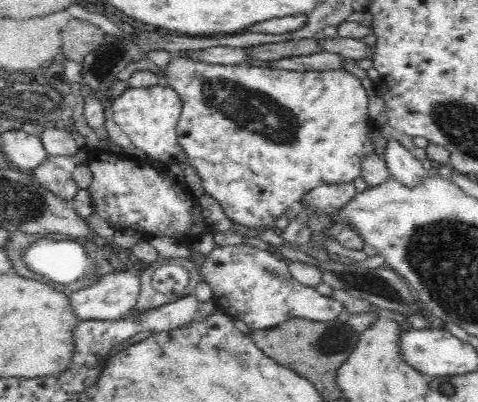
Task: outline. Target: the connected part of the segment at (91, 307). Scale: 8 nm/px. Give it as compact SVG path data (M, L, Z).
M134 270L114 271L106 274L91 284L79 285L80 291L70 293L72 307L82 320L116 321L128 317L136 307L141 292L141 276L137 277Z

